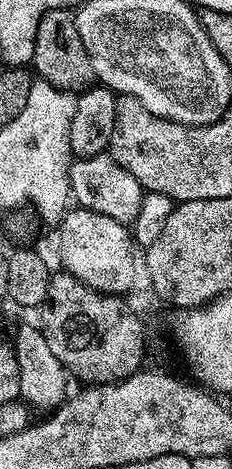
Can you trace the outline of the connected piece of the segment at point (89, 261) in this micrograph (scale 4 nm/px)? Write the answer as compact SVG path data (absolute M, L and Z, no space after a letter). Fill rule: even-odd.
M73 208L66 213L59 223L61 229L61 263L87 288L95 288L100 294L128 295L133 281L139 274L139 262L133 259L135 243L131 230L126 223L111 220L111 216L103 216L103 212L91 212Z

